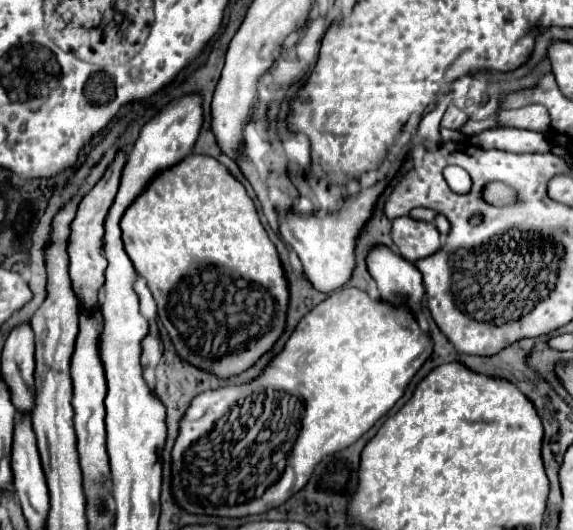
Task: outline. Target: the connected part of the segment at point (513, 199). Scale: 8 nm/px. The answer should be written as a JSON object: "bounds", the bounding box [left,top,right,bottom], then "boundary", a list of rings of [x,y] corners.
{"bounds":[481,181,517,207],"boundary":[[[501,181],[487,183],[483,193],[481,193],[481,197],[483,197],[485,203],[495,205],[495,207],[505,207],[505,205],[517,203],[517,193],[509,185],[505,185]]]}

